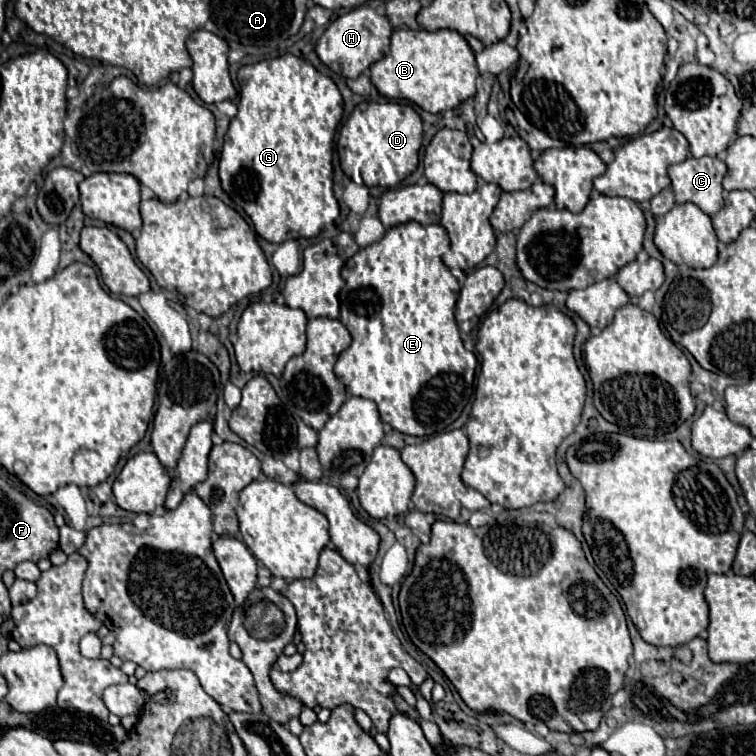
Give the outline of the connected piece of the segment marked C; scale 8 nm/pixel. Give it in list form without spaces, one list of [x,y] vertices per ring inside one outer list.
[[[688,157],[682,163],[670,165],[668,175],[672,179],[672,191],[676,203],[694,203],[706,215],[716,215],[724,205],[722,177],[726,173],[724,161],[716,157]]]

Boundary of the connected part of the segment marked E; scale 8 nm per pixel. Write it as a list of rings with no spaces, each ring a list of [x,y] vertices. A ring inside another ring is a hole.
[[[410,221],[388,229],[382,241],[360,249],[342,269],[346,285],[340,291],[340,321],[350,331],[352,343],[340,353],[334,373],[346,385],[348,395],[374,401],[382,421],[406,435],[428,437],[442,433],[460,417],[474,391],[476,357],[464,349],[454,321],[460,285],[442,263],[442,253],[448,247],[450,239],[442,225],[420,225]]]

